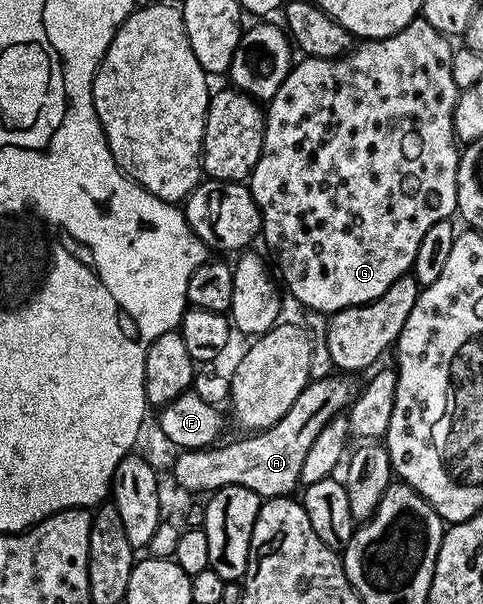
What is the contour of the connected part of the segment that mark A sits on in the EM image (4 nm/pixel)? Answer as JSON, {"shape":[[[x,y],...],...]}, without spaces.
{"shape":[[[330,376],[323,380],[311,379],[306,391],[292,402],[288,414],[271,428],[243,435],[246,436],[243,440],[234,440],[231,444],[179,451],[174,460],[175,482],[186,492],[213,494],[224,486],[244,486],[263,498],[290,496],[293,488],[299,487],[300,466],[304,466],[312,442],[316,442],[320,430],[324,430],[328,422],[349,409],[356,395],[356,388],[346,381],[349,379],[338,379],[342,380],[333,380]]]}

